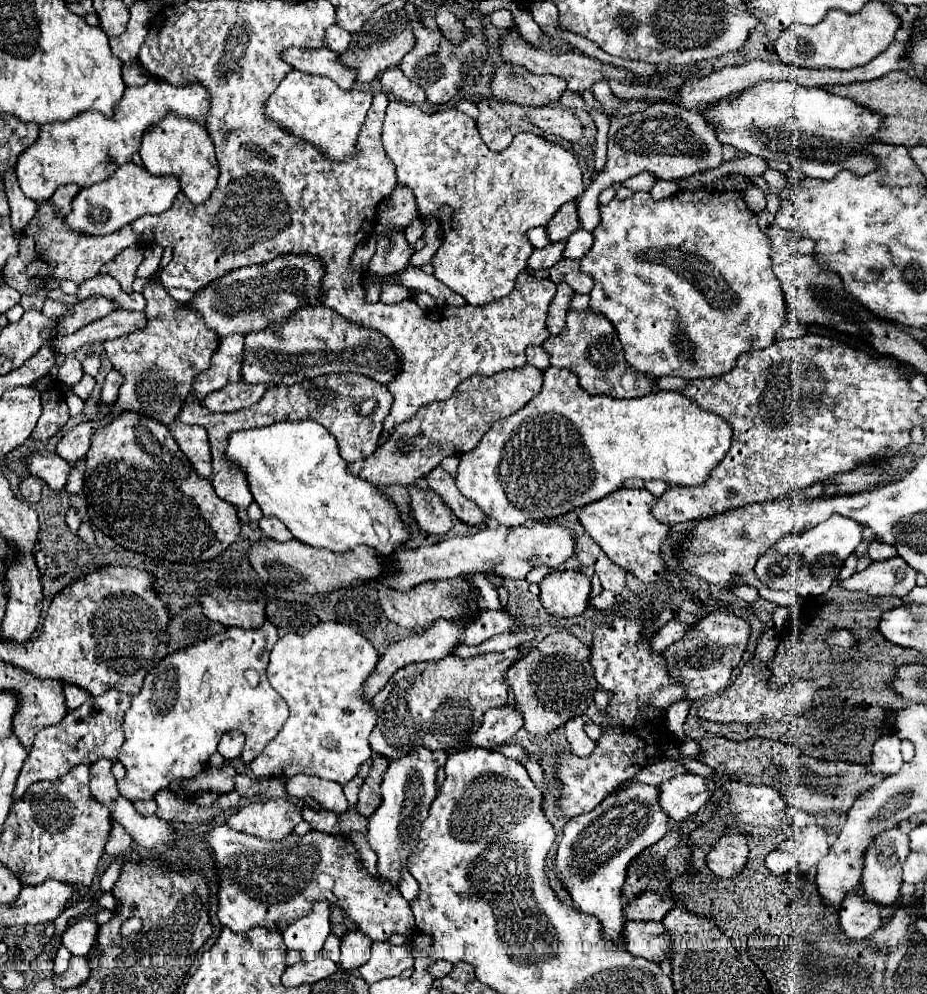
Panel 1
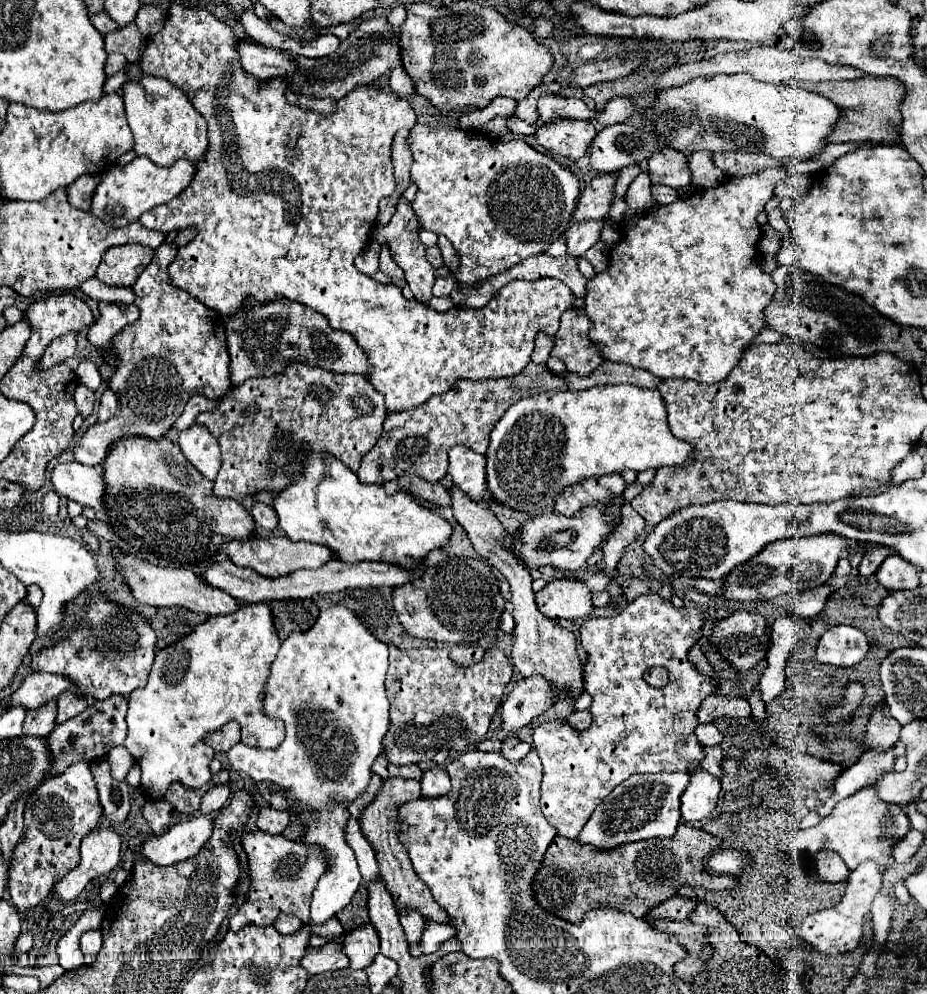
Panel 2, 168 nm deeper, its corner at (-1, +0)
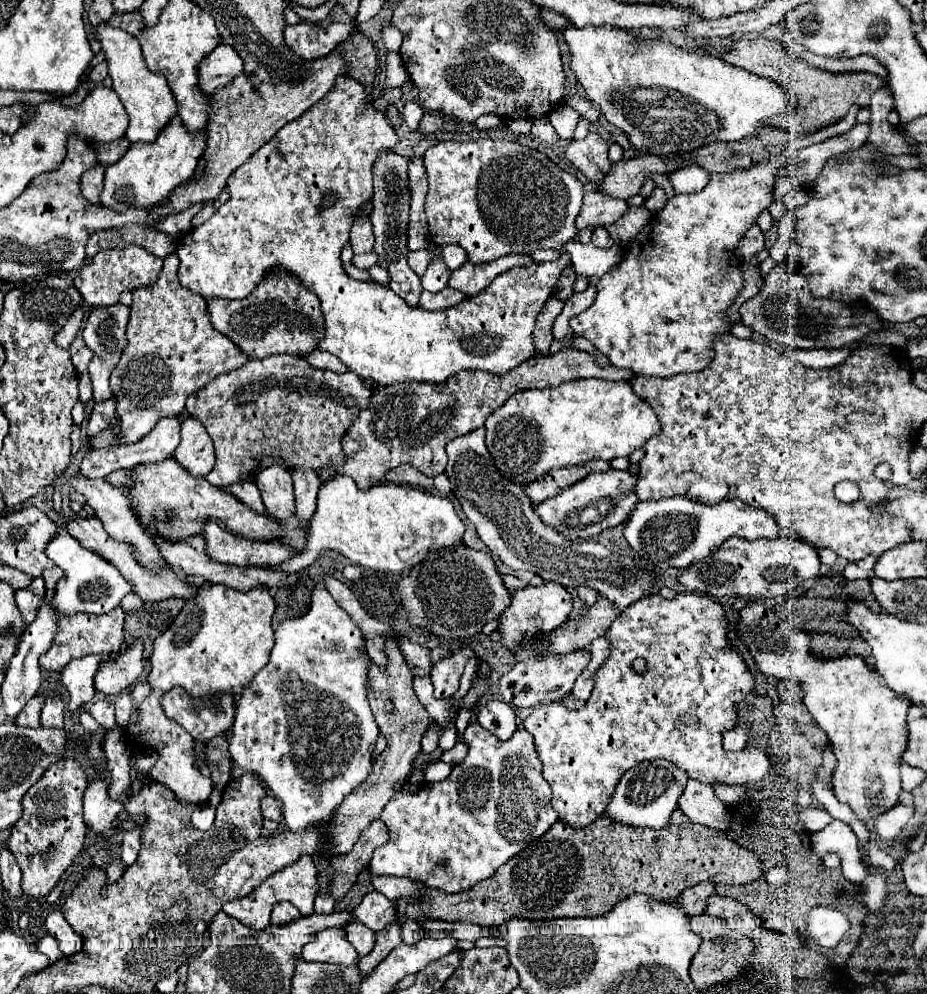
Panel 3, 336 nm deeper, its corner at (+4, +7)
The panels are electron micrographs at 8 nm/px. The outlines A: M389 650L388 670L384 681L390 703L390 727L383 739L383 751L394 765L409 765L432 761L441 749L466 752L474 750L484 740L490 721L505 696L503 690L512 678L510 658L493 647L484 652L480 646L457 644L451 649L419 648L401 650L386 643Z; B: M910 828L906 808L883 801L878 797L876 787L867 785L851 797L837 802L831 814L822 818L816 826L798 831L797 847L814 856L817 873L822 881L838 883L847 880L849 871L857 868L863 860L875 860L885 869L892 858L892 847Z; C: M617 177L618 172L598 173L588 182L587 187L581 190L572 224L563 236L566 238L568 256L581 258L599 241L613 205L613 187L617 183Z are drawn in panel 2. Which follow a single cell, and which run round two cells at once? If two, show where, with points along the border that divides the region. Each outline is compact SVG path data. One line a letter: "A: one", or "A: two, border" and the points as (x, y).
A: two, border (449, 650), (448, 657), (450, 660), (461, 667), (473, 665), (482, 658), (484, 652)
B: two, border (813, 855), (821, 848), (834, 850), (849, 870)
C: two, border (606, 219), (600, 217), (572, 222)

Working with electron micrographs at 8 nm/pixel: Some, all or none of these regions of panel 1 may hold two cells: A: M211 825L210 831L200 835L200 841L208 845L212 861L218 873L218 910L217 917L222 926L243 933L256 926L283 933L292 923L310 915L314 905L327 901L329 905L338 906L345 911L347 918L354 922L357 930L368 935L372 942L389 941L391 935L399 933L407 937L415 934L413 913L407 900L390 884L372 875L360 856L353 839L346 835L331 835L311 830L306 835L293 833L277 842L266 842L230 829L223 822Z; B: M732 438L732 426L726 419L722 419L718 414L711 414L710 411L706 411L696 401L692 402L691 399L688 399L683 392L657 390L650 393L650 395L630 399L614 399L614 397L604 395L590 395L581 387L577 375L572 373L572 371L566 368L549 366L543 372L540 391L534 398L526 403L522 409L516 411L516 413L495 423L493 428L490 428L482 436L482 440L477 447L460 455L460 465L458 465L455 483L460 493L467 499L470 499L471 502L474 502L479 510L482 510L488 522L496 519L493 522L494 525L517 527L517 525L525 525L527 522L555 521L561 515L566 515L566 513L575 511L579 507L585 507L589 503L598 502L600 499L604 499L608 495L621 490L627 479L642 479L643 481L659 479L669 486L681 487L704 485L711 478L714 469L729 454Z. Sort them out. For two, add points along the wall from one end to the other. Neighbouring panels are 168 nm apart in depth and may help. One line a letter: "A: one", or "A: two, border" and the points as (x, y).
A: one
B: one

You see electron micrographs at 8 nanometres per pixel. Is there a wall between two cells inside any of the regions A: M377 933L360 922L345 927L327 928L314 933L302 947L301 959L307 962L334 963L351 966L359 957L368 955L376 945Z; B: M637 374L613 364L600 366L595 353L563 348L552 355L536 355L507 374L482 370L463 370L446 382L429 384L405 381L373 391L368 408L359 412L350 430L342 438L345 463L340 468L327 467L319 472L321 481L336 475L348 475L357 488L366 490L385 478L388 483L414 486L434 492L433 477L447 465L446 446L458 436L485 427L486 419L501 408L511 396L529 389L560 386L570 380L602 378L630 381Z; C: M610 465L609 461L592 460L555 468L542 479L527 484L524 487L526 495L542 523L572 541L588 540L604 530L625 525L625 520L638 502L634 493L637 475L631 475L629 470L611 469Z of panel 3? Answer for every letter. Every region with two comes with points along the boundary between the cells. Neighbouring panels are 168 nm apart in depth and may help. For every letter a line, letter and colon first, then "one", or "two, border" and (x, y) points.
A: two, border (343, 927), (347, 941), (359, 956)
B: two, border (385, 477), (385, 474), (390, 469), (402, 462), (407, 462), (432, 478)
C: two, border (611, 469), (590, 472), (556, 495), (554, 494), (544, 501), (533, 505)

